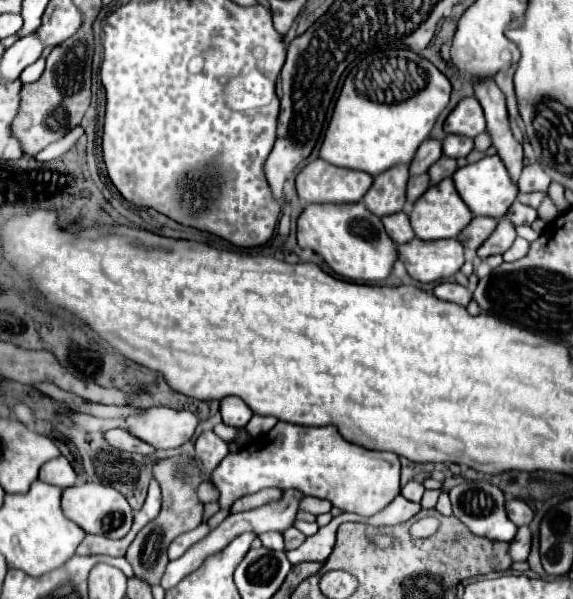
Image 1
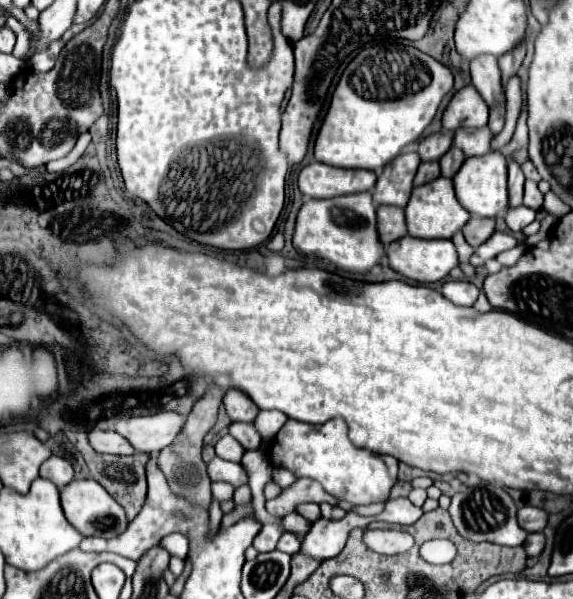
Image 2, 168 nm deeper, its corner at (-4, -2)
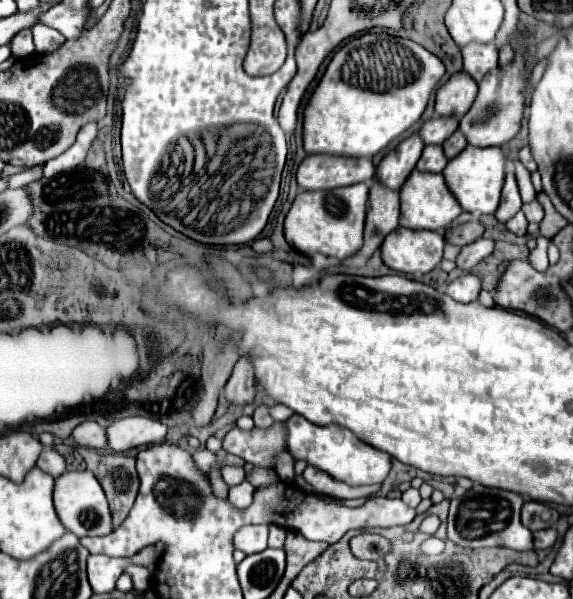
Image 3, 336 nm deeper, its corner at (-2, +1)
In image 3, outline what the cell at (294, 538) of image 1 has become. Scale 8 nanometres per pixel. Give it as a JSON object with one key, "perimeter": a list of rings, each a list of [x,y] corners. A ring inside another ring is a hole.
{"perimeter":[[[269,526],[269,548],[283,548],[287,530],[279,526]]]}

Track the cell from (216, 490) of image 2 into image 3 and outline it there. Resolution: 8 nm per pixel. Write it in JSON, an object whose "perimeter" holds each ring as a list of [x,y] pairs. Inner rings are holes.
{"perimeter":[[[223,466],[221,474],[223,474],[223,480],[225,480],[229,486],[241,484],[241,482],[245,480],[245,470],[243,470],[243,466]]]}

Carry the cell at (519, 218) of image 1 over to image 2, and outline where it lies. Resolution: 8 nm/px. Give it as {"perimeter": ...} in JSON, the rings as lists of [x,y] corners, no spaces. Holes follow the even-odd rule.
{"perimeter":[[[519,205],[519,207],[511,207],[507,211],[505,221],[507,221],[507,225],[509,225],[511,231],[523,231],[523,227],[527,227],[535,219],[535,215],[537,213],[533,209]]]}

